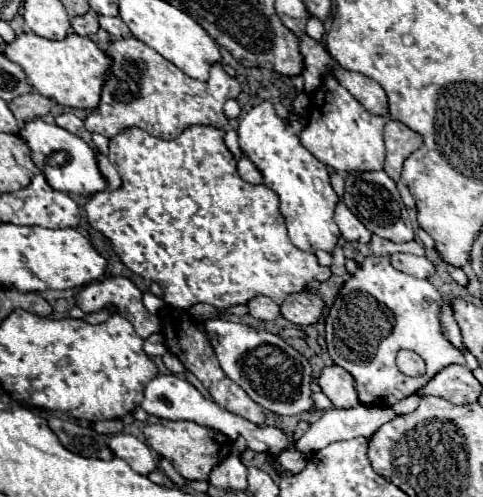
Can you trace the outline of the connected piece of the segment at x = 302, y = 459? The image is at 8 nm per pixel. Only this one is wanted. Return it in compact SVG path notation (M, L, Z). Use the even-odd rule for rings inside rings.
M284 449L284 451L276 457L276 461L278 461L278 465L282 467L282 473L284 473L284 475L296 475L296 473L300 473L300 471L306 467L306 463L308 463L306 455L300 453L298 449Z

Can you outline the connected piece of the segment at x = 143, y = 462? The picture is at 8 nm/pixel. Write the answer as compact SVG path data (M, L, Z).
M124 433L112 435L110 449L114 451L116 457L124 459L140 475L148 475L156 469L150 447L146 443L142 443L140 439L136 439L134 435L124 435Z

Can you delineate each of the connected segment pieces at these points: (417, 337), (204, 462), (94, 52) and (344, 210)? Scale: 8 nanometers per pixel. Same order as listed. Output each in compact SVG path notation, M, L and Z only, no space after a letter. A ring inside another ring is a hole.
M374 255L366 257L364 263L358 267L358 271L344 283L326 319L326 345L332 361L354 377L360 403L376 405L376 407L392 407L400 399L418 393L444 367L452 363L460 363L460 365L466 363L464 353L456 349L442 333L442 323L440 323L442 303L444 303L442 295L426 279L418 279L394 269L390 263L390 257L374 257ZM400 349L414 351L426 361L424 377L416 379L400 373L394 361Z
M160 421L154 425L146 425L144 435L148 445L158 455L170 459L176 471L188 481L208 481L210 471L230 453L230 441L224 435L192 421Z
M22 33L6 45L4 55L26 71L28 83L34 91L48 99L54 99L64 107L86 111L98 107L102 87L108 81L112 67L112 59L104 49L100 49L90 37L80 37L76 33L70 33L62 41L50 41L36 33Z
M344 201L338 203L334 221L336 221L336 225L338 225L338 229L340 229L340 233L342 233L342 237L344 237L346 241L370 243L370 239L372 239L370 231L356 219L356 215L350 213L350 209L344 205Z

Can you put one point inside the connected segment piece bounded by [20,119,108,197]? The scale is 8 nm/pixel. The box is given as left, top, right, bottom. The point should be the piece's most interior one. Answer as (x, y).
(70, 165)

